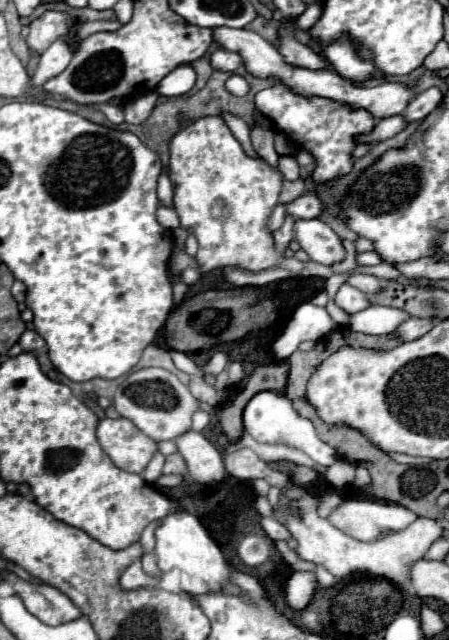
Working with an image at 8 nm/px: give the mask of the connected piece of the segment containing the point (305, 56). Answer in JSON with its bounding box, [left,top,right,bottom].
[279,28,329,70]

